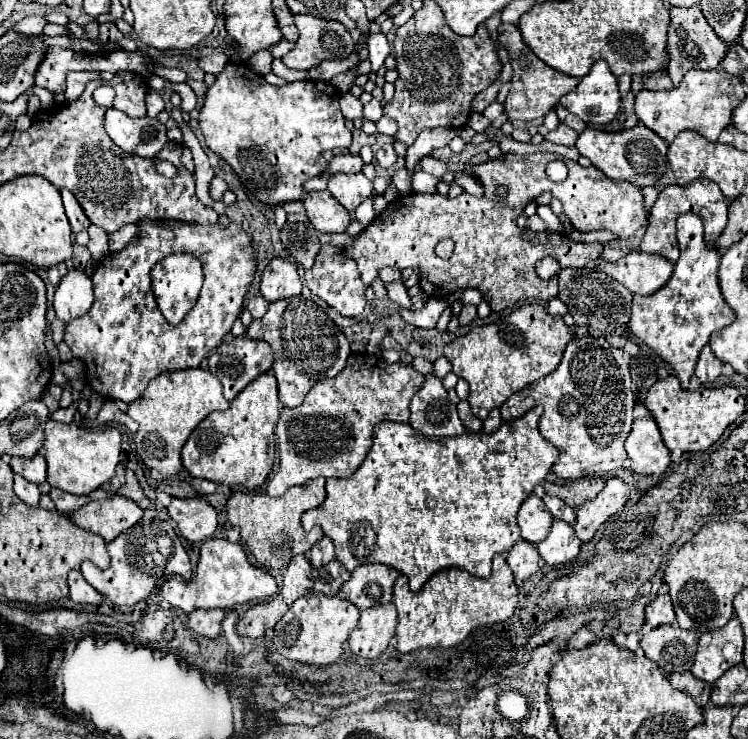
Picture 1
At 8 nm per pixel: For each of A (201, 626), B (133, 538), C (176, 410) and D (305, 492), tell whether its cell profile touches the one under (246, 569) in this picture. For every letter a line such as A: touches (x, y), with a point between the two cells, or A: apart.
A: touches (205, 609)
B: touches (188, 580)
C: apart
D: touches (245, 549)

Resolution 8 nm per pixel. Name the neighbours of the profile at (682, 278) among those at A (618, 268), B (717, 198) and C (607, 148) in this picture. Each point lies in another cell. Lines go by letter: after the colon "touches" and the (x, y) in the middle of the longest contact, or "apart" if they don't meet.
A: touches (660, 288)
B: touches (676, 231)
C: apart

